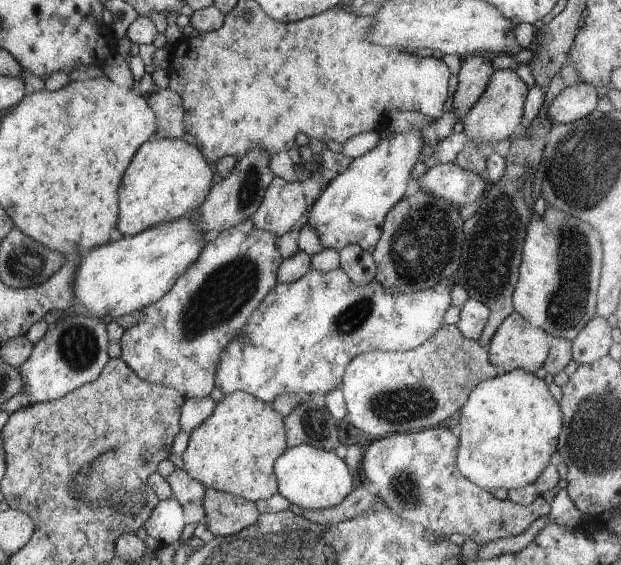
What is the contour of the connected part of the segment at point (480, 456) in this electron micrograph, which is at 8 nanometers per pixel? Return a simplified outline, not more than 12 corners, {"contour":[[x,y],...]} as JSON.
{"contour":[[480,382],[458,419],[459,471],[490,492],[534,484],[563,429],[548,385]]}

